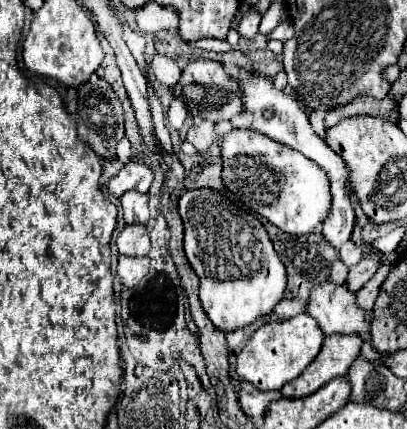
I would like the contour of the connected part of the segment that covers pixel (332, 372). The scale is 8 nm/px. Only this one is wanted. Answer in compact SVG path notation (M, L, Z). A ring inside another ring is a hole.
M328 335L318 357L296 379L292 379L292 383L286 383L280 393L288 399L312 395L328 381L346 375L358 355L360 335Z

